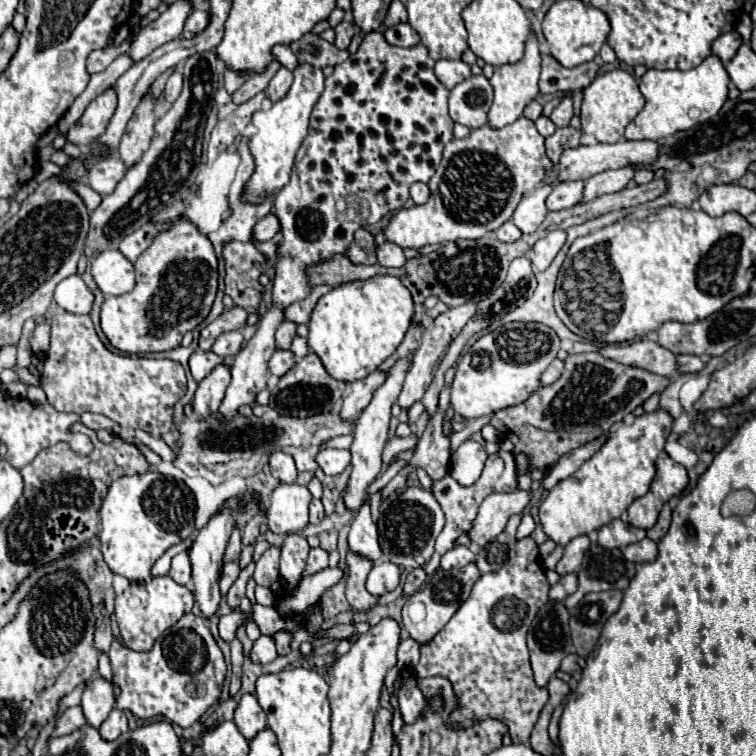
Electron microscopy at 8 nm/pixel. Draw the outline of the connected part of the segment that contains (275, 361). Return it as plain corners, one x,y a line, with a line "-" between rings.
276,350
268,362
268,370
274,376
284,376
296,364
296,356
290,350

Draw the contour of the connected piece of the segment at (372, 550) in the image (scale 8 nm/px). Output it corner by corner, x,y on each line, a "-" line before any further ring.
370,500
362,504
358,516
354,518
348,534
348,542
350,542
350,552
370,562
378,562
382,558
382,550
378,544
378,530
370,518

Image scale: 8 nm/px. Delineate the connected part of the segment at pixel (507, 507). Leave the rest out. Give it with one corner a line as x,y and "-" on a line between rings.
514,490
514,492
502,492
502,494
492,494
488,496
476,516
476,524
468,532
472,542
476,546
486,546
492,542
506,526
508,518
512,514
522,514
522,510
530,504
532,500
532,490

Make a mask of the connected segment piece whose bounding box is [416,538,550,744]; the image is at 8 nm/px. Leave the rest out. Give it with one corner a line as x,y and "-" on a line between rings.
524,538
516,544
516,558
504,564
498,572
482,574
482,578
474,584
468,600
456,610
448,624
430,642
420,646
420,662
416,666
416,676
446,676
454,684
460,708
452,712
450,722
460,722
462,726
468,726
476,720
482,720
484,716
492,716
508,726
514,744
528,744
528,736
538,720
538,714
548,702
548,690
536,688
532,680
526,634
536,612
548,602
548,588
550,586
546,582
546,574
538,562
538,546
532,538

